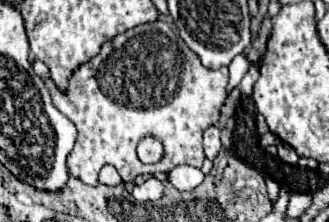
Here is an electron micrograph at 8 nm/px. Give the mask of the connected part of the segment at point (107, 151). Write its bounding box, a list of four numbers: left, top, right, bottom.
[33,20,229,186]

